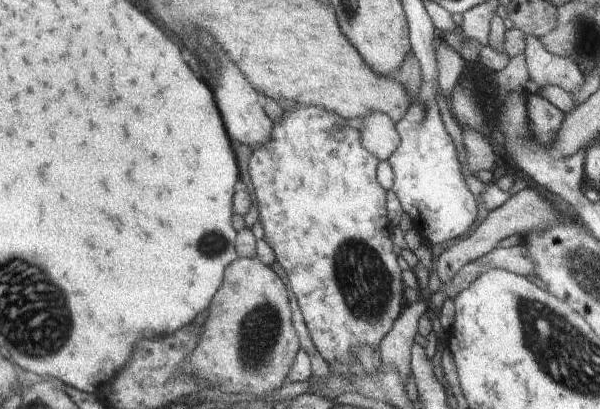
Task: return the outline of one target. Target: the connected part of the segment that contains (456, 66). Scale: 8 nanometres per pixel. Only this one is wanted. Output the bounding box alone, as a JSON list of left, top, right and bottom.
[434,37,467,101]

